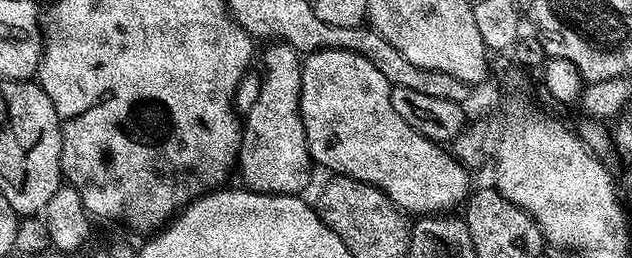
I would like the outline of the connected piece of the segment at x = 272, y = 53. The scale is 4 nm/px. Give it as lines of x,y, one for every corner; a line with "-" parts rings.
270,42
265,52
260,52
259,63
265,66
265,71
260,76
261,92
259,101
251,105
243,119
241,132
241,150
239,152
239,171
241,167
241,179
250,191
257,191
260,195
295,195
300,196
301,190
309,183
309,146
307,145
307,133
303,129
303,117
301,116
301,65
302,56
286,43

